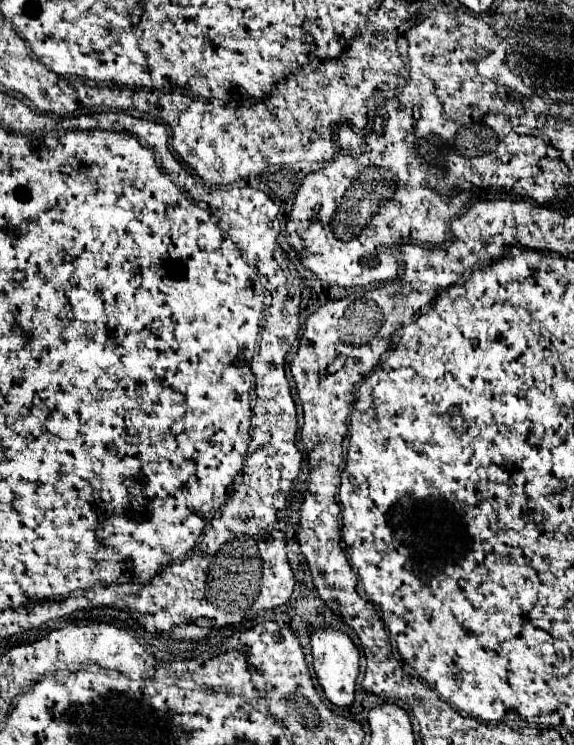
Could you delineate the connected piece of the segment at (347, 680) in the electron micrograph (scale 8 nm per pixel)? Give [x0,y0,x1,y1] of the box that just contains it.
[310,627,360,707]

